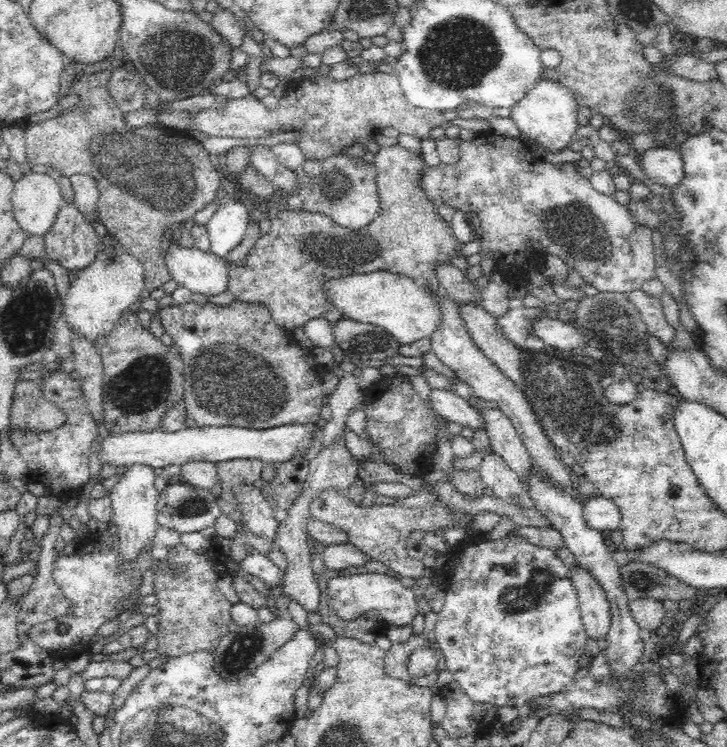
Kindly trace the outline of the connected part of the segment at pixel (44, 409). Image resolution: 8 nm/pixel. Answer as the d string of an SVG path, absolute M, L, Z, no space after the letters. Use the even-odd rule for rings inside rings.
M38 378L19 380L14 386L15 399L11 406L10 428L14 431L50 431L66 426L66 413L40 396Z

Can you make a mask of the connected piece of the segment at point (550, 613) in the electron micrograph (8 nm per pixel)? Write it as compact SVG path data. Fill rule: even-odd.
M517 527L509 534L499 540L484 540L481 533L475 535L475 539L470 543L459 544L458 552L454 553L445 569L449 570L456 566L454 576L447 584L444 598L444 606L437 613L437 622L435 624L435 643L434 645L442 652L445 660L446 670L449 671L453 680L460 683L462 690L477 703L489 702L494 706L514 706L524 710L525 707L532 707L532 703L538 697L547 696L563 690L573 681L574 674L578 671L578 662L584 652L586 652L586 634L579 611L579 600L577 590L574 589L570 577L570 570L555 554L552 549L530 544L527 540L517 536Z

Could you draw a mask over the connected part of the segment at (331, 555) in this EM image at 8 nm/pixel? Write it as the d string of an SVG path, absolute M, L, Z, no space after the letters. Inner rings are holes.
M352 543L324 545L324 566L328 570L359 570L370 557Z

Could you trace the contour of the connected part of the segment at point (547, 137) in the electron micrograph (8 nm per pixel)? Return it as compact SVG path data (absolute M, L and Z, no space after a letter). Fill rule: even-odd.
M543 78L539 84L522 98L520 102L512 106L511 118L518 126L523 136L540 148L548 148L550 152L564 150L574 138L578 130L578 101L574 94L560 82L548 81Z

